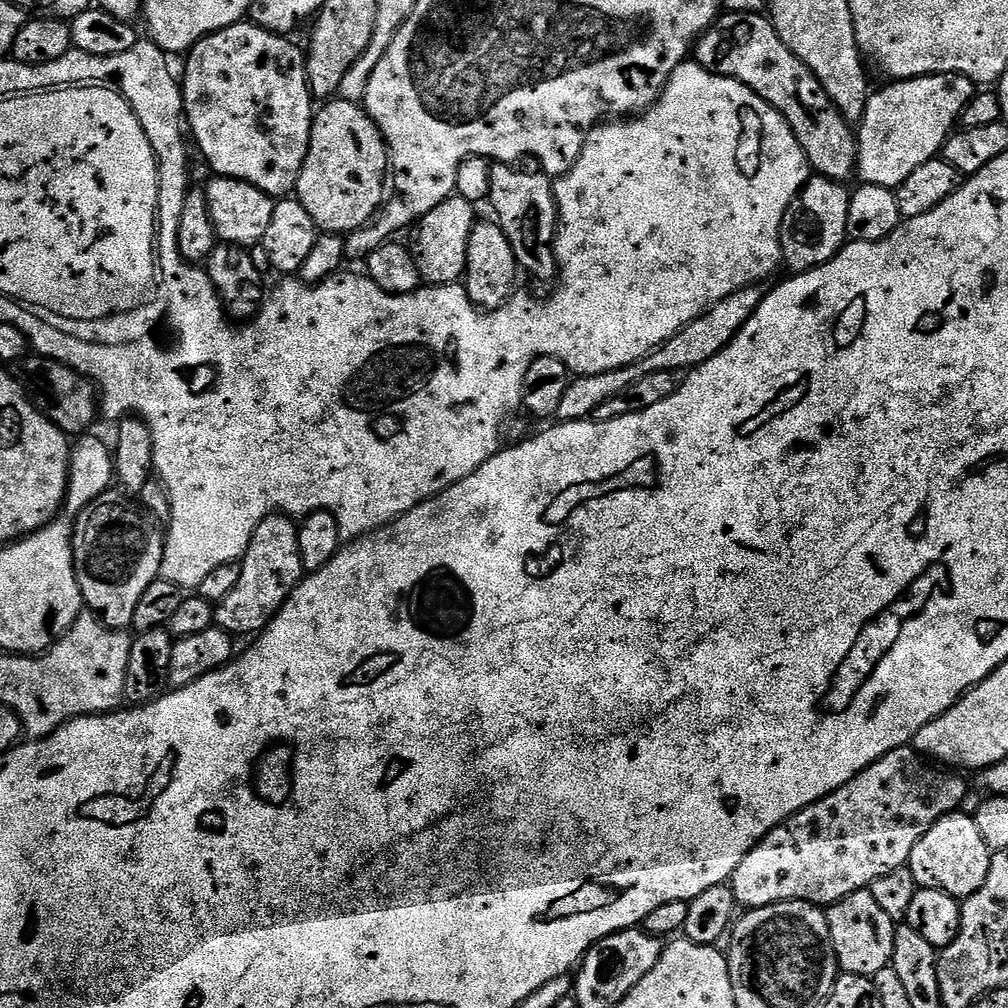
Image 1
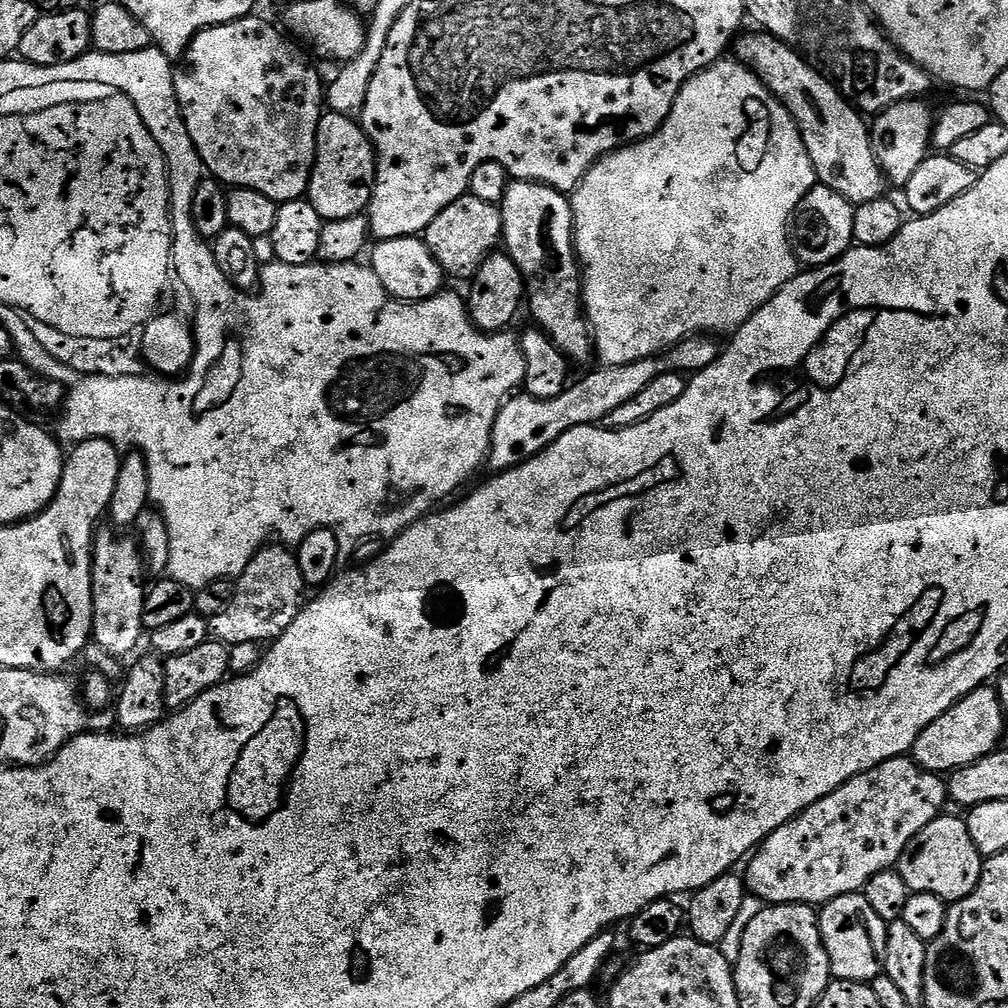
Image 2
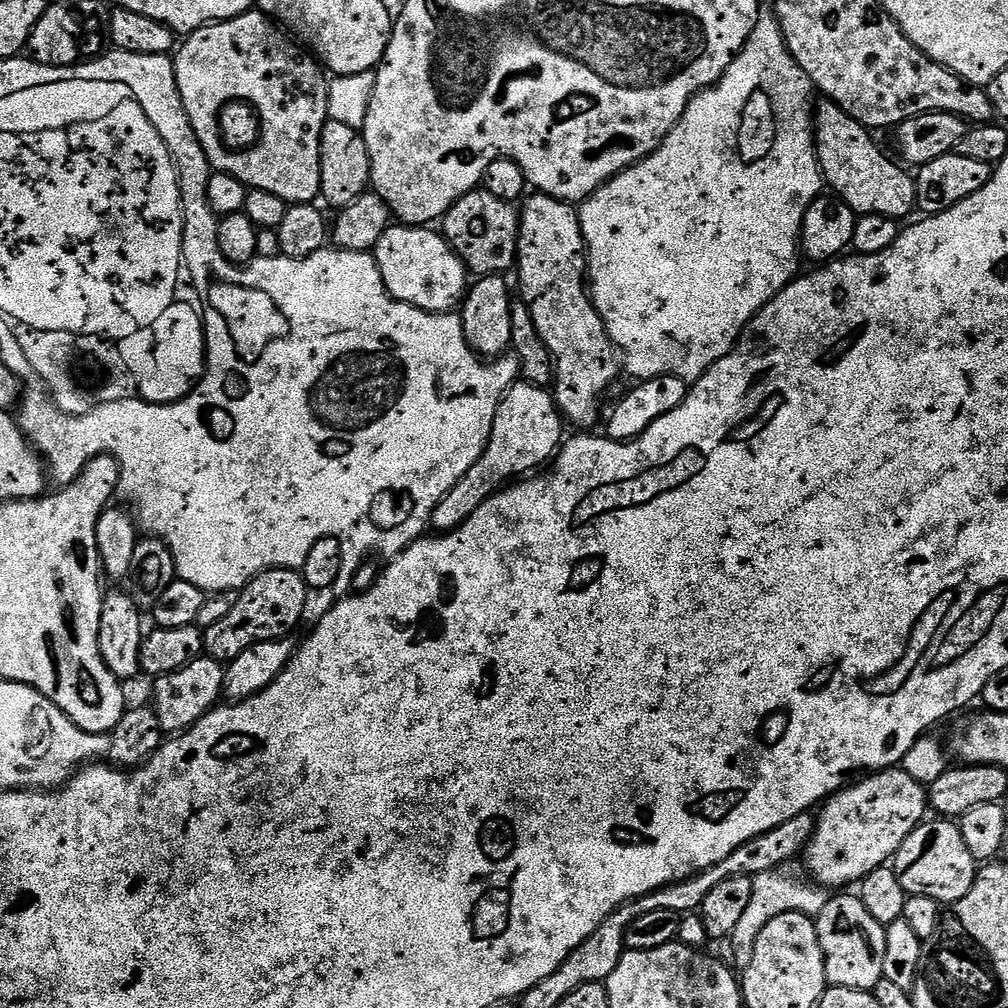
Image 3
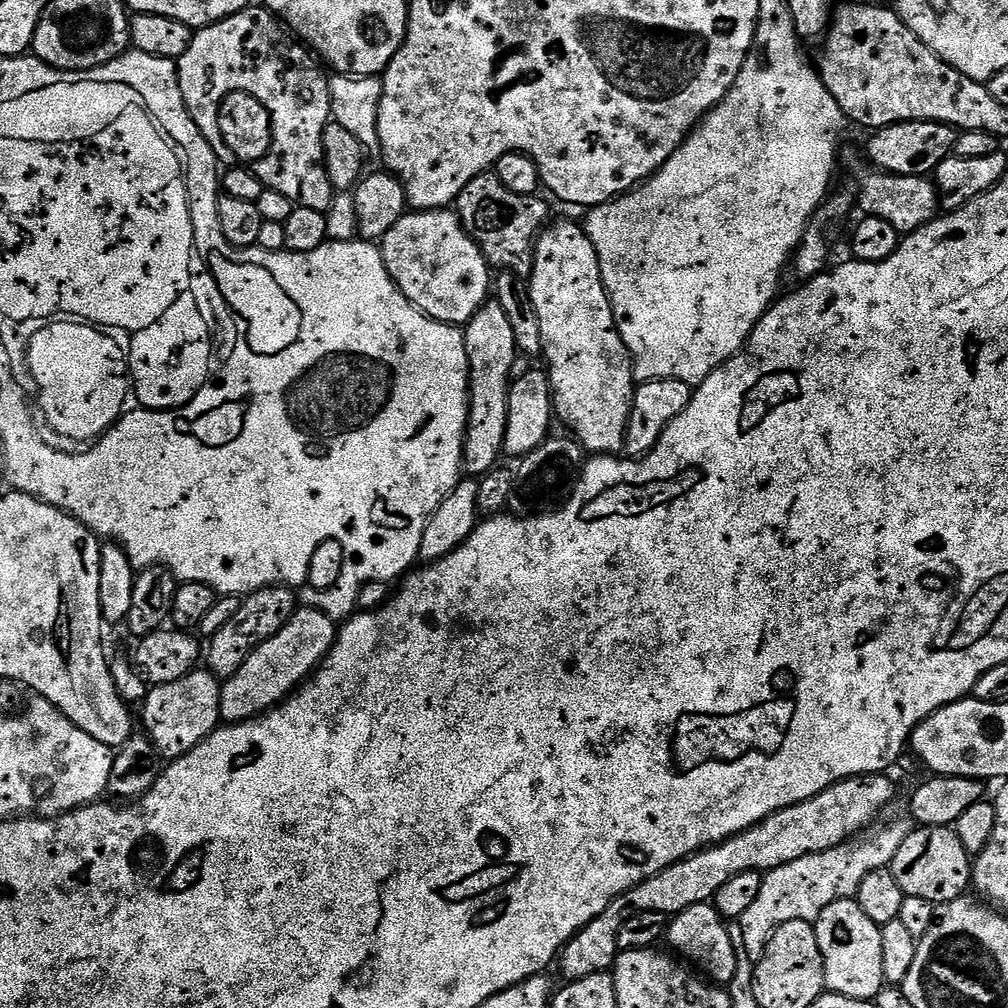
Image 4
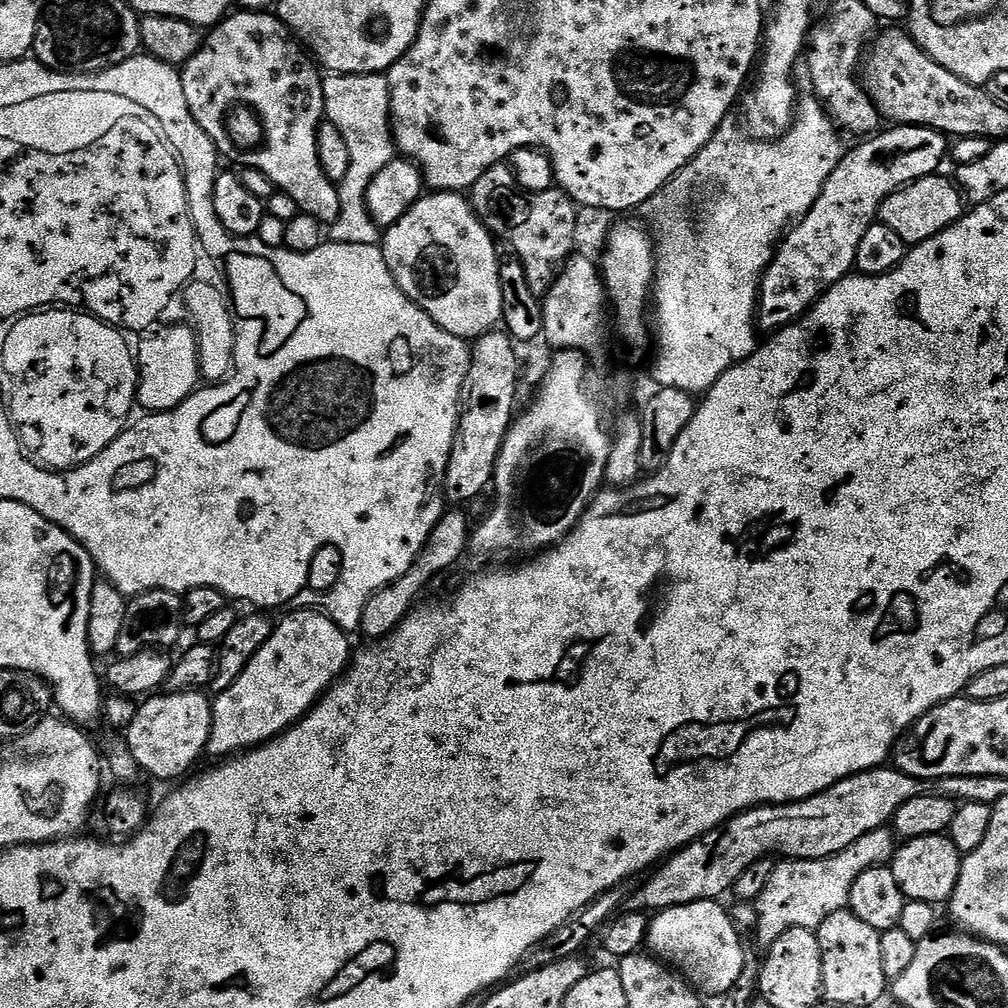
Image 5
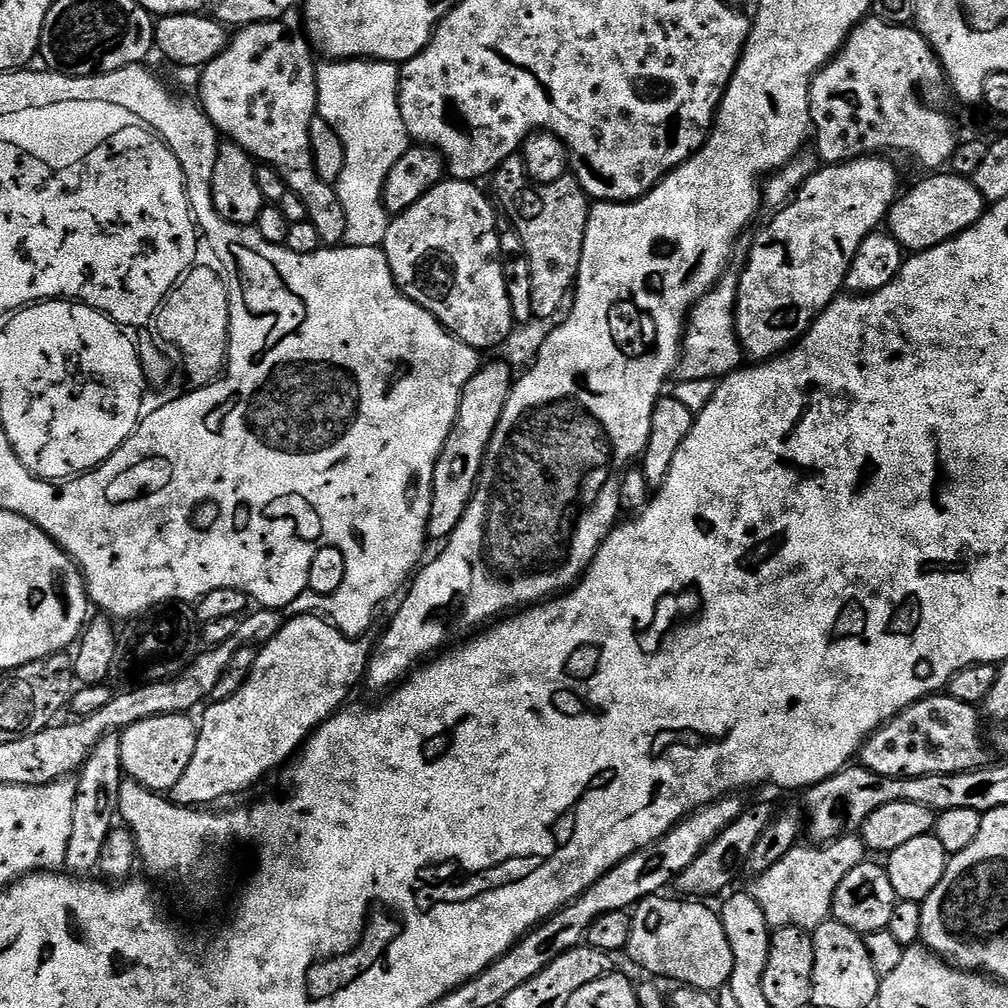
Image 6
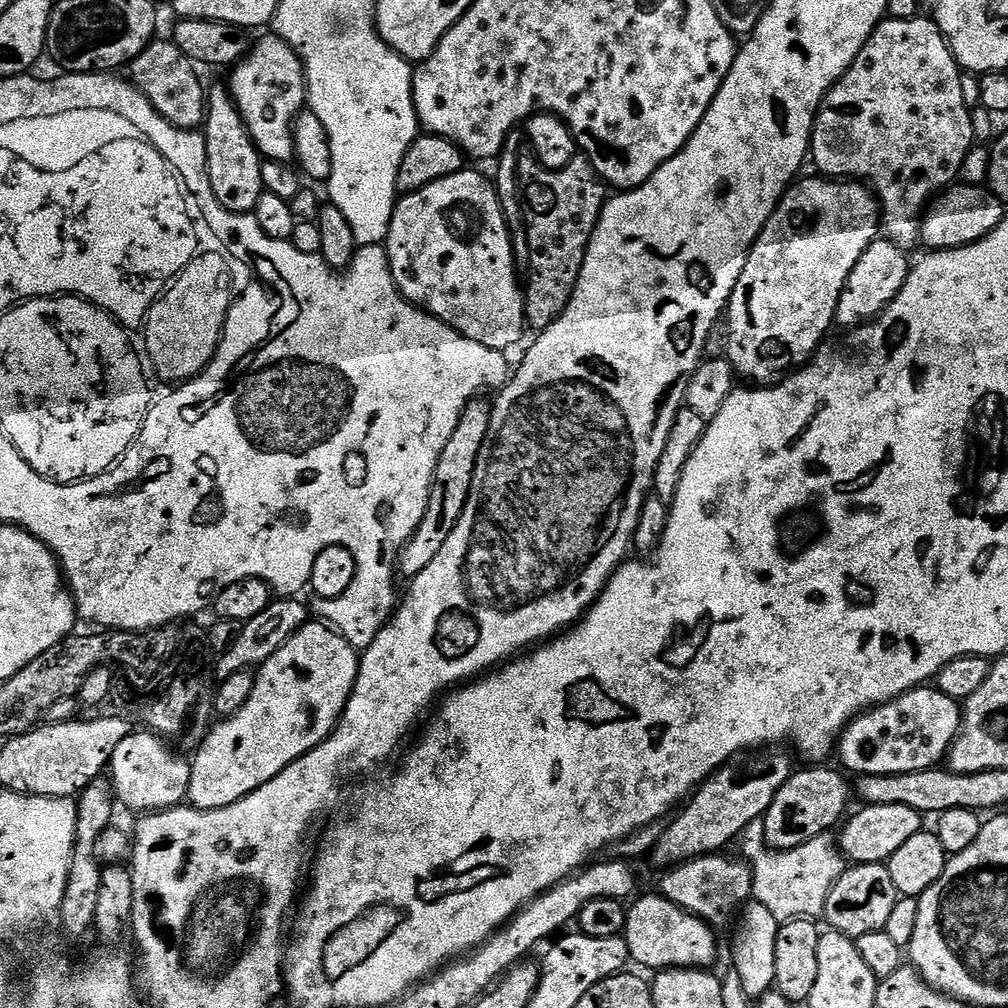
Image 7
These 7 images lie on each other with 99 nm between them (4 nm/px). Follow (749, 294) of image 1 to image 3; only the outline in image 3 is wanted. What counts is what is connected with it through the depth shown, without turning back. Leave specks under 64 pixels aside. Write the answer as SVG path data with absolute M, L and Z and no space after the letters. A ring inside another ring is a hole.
M525 380L515 381L500 400L484 453L474 466L470 466L466 475L454 482L442 502L434 506L431 527L440 534L453 532L470 518L470 514L474 514L474 510L478 510L478 506L482 506L482 502L496 495L513 478L524 478L543 469L555 457L565 439L564 426L566 420L548 388L539 388Z

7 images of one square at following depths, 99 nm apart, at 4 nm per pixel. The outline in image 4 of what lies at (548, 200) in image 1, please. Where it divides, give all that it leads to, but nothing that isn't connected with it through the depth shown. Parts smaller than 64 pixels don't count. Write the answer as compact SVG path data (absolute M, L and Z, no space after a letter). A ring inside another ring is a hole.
M552 222L536 237L528 293L538 314L538 326L542 326L542 360L548 363L546 380L552 383L550 399L555 417L571 428L587 453L619 453L635 392L632 356L616 329L594 242L579 223Z

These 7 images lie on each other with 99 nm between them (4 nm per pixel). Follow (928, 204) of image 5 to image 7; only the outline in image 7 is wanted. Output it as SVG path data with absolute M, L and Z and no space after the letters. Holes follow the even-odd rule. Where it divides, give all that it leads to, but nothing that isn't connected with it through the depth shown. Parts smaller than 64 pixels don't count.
M957 183L944 189L928 205L920 222L920 244L933 252L945 252L962 246L970 246L998 226L1006 214L1005 201L999 200L987 186Z

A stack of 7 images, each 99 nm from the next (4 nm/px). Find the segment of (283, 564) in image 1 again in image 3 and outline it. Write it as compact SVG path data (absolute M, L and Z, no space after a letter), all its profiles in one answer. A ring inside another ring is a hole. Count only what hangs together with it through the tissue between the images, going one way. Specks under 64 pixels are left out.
M271 568L259 572L250 583L239 589L234 610L230 610L230 614L226 614L222 622L214 622L214 626L203 629L204 655L227 662L238 658L242 650L250 650L258 642L291 637L296 623L304 616L308 595L310 589L299 571L291 568Z

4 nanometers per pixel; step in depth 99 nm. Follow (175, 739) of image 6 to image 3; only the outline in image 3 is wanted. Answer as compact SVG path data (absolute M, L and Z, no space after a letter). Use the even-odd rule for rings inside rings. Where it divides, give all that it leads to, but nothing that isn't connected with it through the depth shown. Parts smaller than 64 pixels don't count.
M199 656L194 662L182 666L182 670L174 670L165 676L155 677L152 688L151 707L156 709L156 717L160 723L161 733L179 734L188 731L198 722L210 709L217 707L224 696L224 670L225 665L221 661L215 660L213 656Z

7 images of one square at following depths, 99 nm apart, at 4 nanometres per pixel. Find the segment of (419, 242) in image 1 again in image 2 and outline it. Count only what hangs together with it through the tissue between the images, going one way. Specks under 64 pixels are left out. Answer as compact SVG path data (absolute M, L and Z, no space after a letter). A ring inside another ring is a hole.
M465 194L450 202L450 206L446 206L446 210L442 210L442 214L430 222L422 239L451 279L453 276L456 280L468 282L489 256L501 247L503 235L504 226L499 207L490 202L482 202L482 198Z

